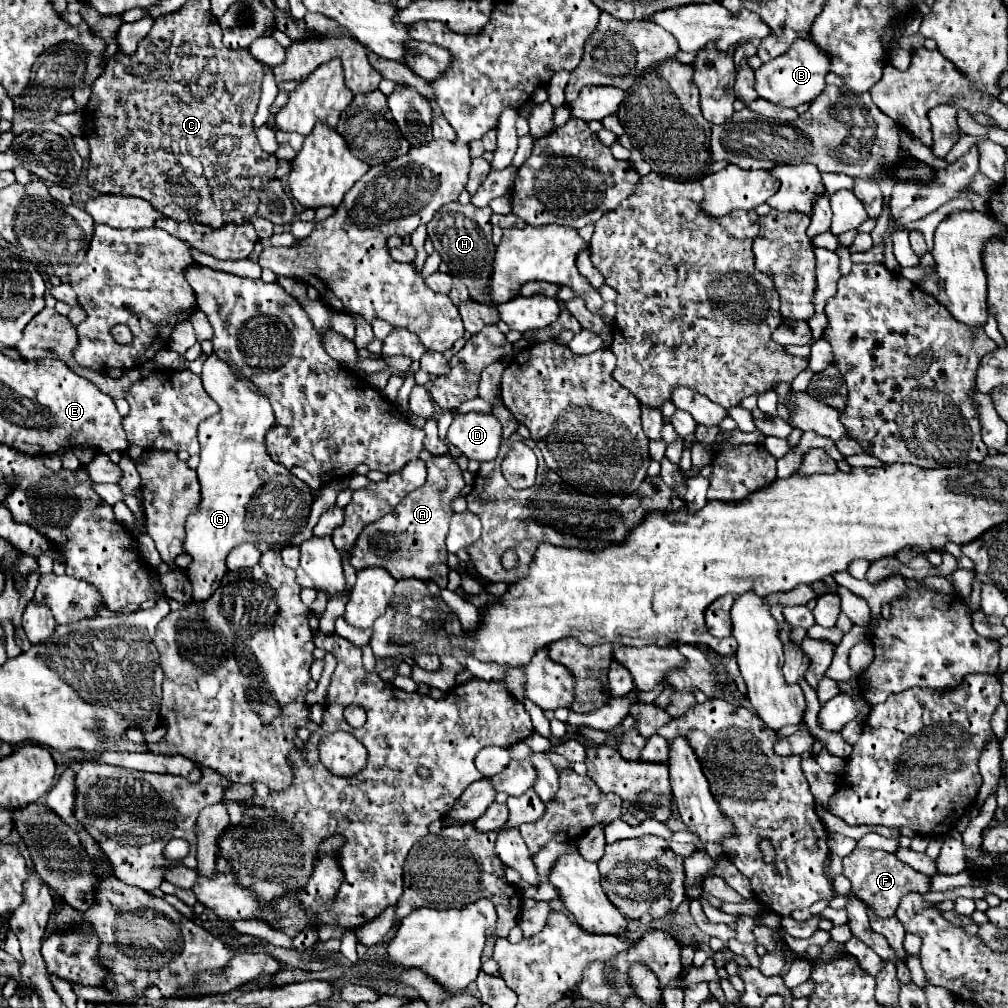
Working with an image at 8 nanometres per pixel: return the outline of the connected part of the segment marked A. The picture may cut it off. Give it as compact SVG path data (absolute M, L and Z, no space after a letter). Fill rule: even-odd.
M432 456L426 460L428 478L426 484L412 490L400 506L386 514L384 518L372 522L364 528L360 534L354 550L350 552L350 564L356 570L370 568L370 566L382 566L386 568L394 580L404 578L418 578L418 580L434 580L440 588L446 588L448 584L448 564L446 556L448 550L444 546L444 538L448 534L448 522L452 518L452 500L460 496L460 490L464 488L462 470L450 456Z

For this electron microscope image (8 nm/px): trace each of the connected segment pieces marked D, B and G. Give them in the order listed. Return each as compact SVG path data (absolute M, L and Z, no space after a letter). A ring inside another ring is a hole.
M468 412L454 414L454 420L448 428L446 440L454 444L470 460L484 462L496 460L500 452L502 426L492 414Z
M806 38L806 40L796 40L784 54L780 54L778 58L764 62L758 70L756 70L756 92L760 98L778 104L778 106L788 106L788 108L796 108L800 104L812 102L824 88L826 88L826 74L828 74L828 56L818 50L818 46Z
M216 354L208 356L202 370L202 382L208 396L220 406L220 412L198 426L200 464L196 468L202 500L186 518L184 554L192 558L186 574L192 584L192 600L208 600L226 574L228 552L242 544L260 544L260 550L282 550L292 536L306 528L308 508L314 502L312 490L294 474L274 474L264 482L264 464L276 464L266 452L264 436L274 426L274 414L268 398L252 390L254 386L236 378L226 362Z

